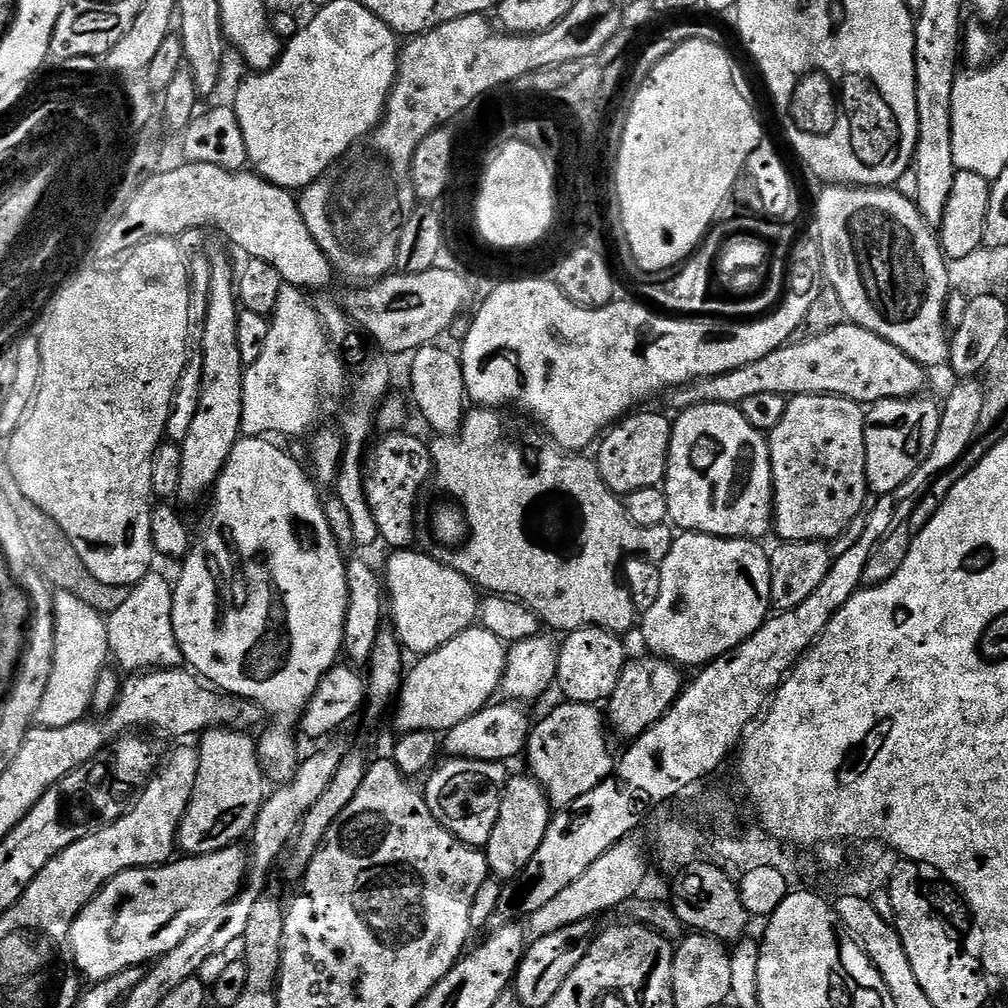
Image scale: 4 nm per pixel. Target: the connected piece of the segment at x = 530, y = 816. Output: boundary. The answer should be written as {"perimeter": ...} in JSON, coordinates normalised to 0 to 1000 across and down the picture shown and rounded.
{"perimeter":[[[509,769],[501,780],[494,815],[490,815],[490,823],[482,838],[484,864],[496,875],[508,875],[519,869],[526,851],[530,851],[534,839],[538,839],[538,831],[542,831],[544,817],[550,809],[544,790],[534,775],[529,774],[527,769],[519,769]]]}

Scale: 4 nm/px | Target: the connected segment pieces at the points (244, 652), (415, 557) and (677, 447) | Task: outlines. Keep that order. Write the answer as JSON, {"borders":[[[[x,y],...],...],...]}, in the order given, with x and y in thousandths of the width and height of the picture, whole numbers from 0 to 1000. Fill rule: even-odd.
{"borders":[[[[257,433],[239,435],[232,442],[220,470],[216,474],[212,485],[214,501],[210,504],[210,513],[198,520],[198,529],[193,529],[189,537],[189,544],[181,556],[180,572],[173,578],[172,591],[172,623],[176,631],[177,641],[180,642],[182,658],[188,664],[193,665],[207,680],[213,681],[219,688],[233,690],[239,694],[248,694],[258,701],[263,711],[270,713],[270,719],[263,721],[256,730],[256,745],[258,747],[258,761],[271,779],[277,780],[286,777],[294,767],[294,734],[290,731],[290,722],[297,719],[302,702],[312,690],[312,685],[319,677],[319,673],[329,663],[334,662],[340,644],[341,618],[344,609],[344,563],[343,553],[337,549],[333,541],[333,532],[325,521],[325,512],[317,501],[317,492],[311,473],[290,452],[285,452],[269,436]]],[[[393,546],[388,549],[389,553],[385,556],[385,573],[383,571],[383,591],[387,596],[387,607],[389,603],[388,622],[393,632],[406,648],[413,647],[414,652],[419,652],[442,641],[442,637],[446,637],[451,631],[473,618],[474,587],[468,576],[454,569],[449,563],[435,559],[420,546],[409,547]]],[[[693,401],[678,406],[672,413],[675,414],[667,417],[663,461],[657,481],[664,517],[679,528],[694,528],[698,532],[716,532],[724,536],[757,537],[757,532],[767,527],[766,463],[759,430],[744,423],[729,401]]]]}

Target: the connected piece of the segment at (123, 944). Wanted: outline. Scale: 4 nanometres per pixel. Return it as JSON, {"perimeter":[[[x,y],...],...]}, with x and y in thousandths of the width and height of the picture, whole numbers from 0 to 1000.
{"perimeter":[[[238,839],[221,841],[212,847],[183,849],[182,851],[172,852],[166,857],[161,857],[153,861],[130,861],[121,867],[117,867],[81,902],[77,907],[77,911],[71,917],[71,948],[75,951],[76,964],[79,965],[84,973],[94,974],[104,972],[105,970],[113,970],[113,966],[121,966],[121,962],[150,957],[152,954],[158,952],[159,949],[169,946],[169,942],[173,942],[173,938],[177,938],[177,935],[181,935],[181,931],[185,931],[192,923],[196,923],[196,919],[200,919],[200,915],[205,915],[215,903],[220,903],[220,899],[227,897],[236,888],[239,881],[243,880],[248,860],[248,849],[243,842],[242,845],[240,842],[241,840]]]}

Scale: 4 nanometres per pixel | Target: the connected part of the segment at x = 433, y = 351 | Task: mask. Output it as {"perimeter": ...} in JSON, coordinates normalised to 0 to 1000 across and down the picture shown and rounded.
{"perimeter":[[[422,343],[408,350],[409,366],[405,373],[409,376],[409,397],[417,408],[417,413],[433,428],[434,434],[451,433],[460,421],[462,412],[462,390],[456,354],[451,348],[443,349],[438,343]]]}

